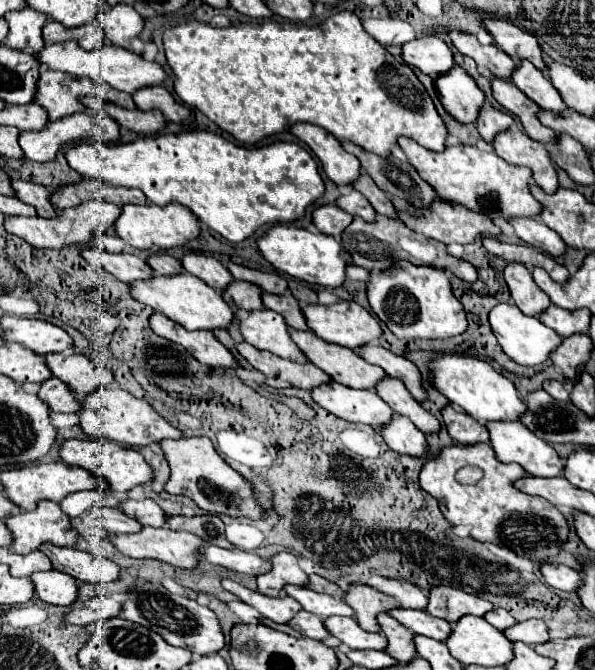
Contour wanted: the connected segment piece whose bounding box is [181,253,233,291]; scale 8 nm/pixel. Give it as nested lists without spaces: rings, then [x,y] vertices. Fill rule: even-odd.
[[[187,253],[183,255],[181,259],[181,265],[187,273],[203,279],[209,287],[221,291],[225,289],[233,277],[231,273],[225,269],[223,263],[219,263],[215,257],[209,257],[209,255],[199,255],[199,253]]]

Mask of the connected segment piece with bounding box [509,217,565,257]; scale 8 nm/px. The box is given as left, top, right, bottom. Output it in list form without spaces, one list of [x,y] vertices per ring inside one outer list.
[[[517,217],[517,219],[509,219],[509,225],[515,229],[515,235],[521,241],[525,241],[553,257],[559,257],[561,253],[565,253],[563,239],[555,231],[551,231],[547,225],[543,225],[541,221],[531,219],[531,217]]]

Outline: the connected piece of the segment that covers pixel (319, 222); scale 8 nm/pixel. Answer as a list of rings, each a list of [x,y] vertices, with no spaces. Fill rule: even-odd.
[[[321,205],[313,211],[313,223],[325,235],[341,235],[351,221],[353,217],[337,205]]]

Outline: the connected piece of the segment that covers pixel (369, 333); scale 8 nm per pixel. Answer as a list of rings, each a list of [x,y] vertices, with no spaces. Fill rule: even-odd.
[[[339,301],[335,305],[305,305],[303,315],[307,319],[307,327],[317,337],[325,339],[327,343],[337,343],[337,345],[343,345],[349,349],[357,349],[357,347],[369,343],[371,339],[381,337],[381,327],[379,327],[377,319],[355,301]]]

